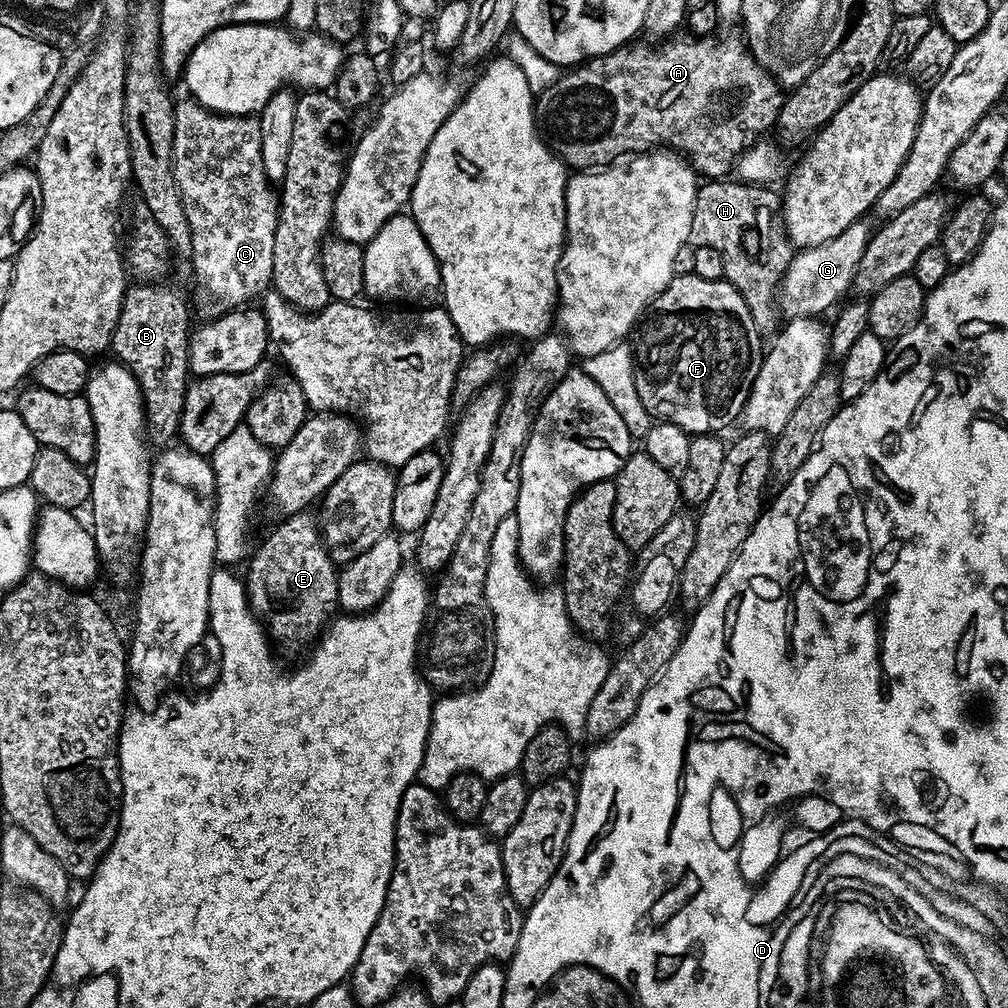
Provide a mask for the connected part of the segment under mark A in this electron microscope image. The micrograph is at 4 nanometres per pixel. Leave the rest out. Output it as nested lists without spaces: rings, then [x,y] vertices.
[[[691,34],[673,35],[671,38],[664,38],[655,48],[652,44],[636,44],[629,42],[622,48],[615,48],[613,52],[608,52],[604,56],[593,56],[573,67],[565,74],[557,75],[556,81],[546,90],[542,90],[534,100],[536,109],[536,127],[544,143],[564,161],[565,165],[572,170],[599,170],[621,158],[631,157],[633,154],[650,152],[667,146],[683,154],[688,163],[696,169],[697,173],[704,178],[724,178],[735,169],[737,160],[747,148],[752,147],[761,139],[764,131],[771,129],[776,123],[780,107],[784,105],[782,89],[765,69],[756,63],[751,52],[748,51],[747,43],[743,39],[737,40],[714,40],[716,38],[701,38]]]

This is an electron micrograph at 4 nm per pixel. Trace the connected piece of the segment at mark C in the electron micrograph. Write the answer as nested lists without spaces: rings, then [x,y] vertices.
[[[184,98],[174,108],[174,146],[172,147],[172,165],[174,178],[178,182],[178,190],[182,194],[182,206],[186,206],[186,218],[190,218],[190,234],[192,235],[192,255],[190,263],[196,271],[196,280],[224,306],[244,306],[261,295],[269,287],[274,266],[274,234],[276,233],[276,214],[278,211],[278,192],[270,183],[262,166],[262,134],[260,121],[252,116],[222,116],[219,112],[209,112],[200,107],[195,100]]]

